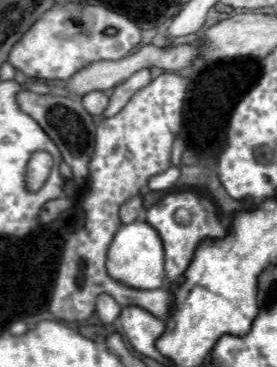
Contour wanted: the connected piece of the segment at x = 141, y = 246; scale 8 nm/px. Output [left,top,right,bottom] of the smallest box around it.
[108,219,164,289]

